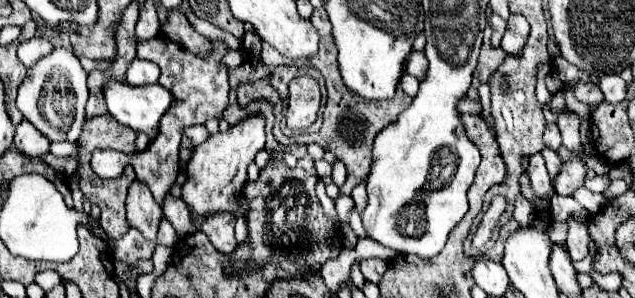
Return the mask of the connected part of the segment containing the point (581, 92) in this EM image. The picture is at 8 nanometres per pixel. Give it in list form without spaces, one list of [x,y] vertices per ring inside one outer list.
[[[575,83],[573,85],[573,95],[583,101],[583,103],[601,103],[603,101],[603,95],[601,95],[601,89],[595,85],[595,83]]]

